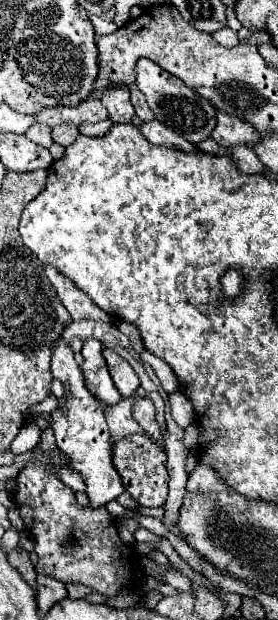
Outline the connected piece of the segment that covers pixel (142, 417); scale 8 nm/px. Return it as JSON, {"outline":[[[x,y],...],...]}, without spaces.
{"outline":[[[134,397],[132,417],[148,433],[150,439],[162,443],[162,433],[160,433],[160,427],[156,423],[156,419],[154,419],[154,403],[148,397]]]}

